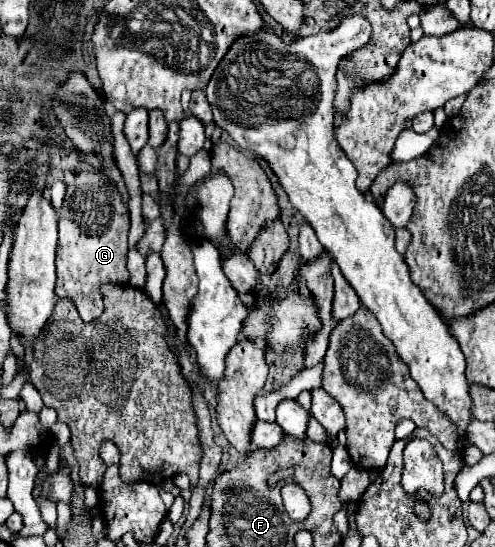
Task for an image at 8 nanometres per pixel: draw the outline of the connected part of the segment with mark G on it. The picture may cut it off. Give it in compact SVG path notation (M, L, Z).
M80 171L74 177L74 183L66 189L66 199L60 209L60 243L56 251L56 295L68 297L80 313L84 323L94 321L102 313L102 297L98 293L102 283L126 285L130 281L130 273L126 269L126 253L128 253L128 229L130 229L130 211L126 201L122 199L116 183L104 171Z

